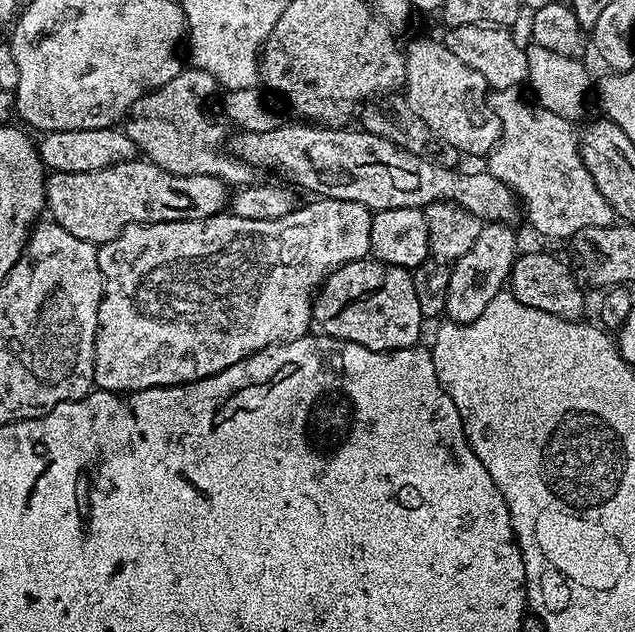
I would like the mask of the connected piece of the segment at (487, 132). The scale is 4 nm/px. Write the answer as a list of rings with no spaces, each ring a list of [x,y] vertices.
[[[418,39],[415,43],[405,44],[404,51],[406,57],[404,94],[412,109],[416,109],[416,113],[420,113],[420,117],[424,117],[424,121],[428,121],[428,125],[432,125],[432,129],[440,133],[440,137],[444,137],[444,141],[448,141],[448,145],[455,147],[463,156],[489,156],[502,135],[502,119],[495,104],[490,104],[491,92],[484,77],[480,77],[476,69],[468,69],[468,65],[464,65],[464,61],[460,61],[460,57],[456,57],[456,53],[452,53],[452,49],[448,49],[445,42],[439,40],[437,43],[434,39]]]

